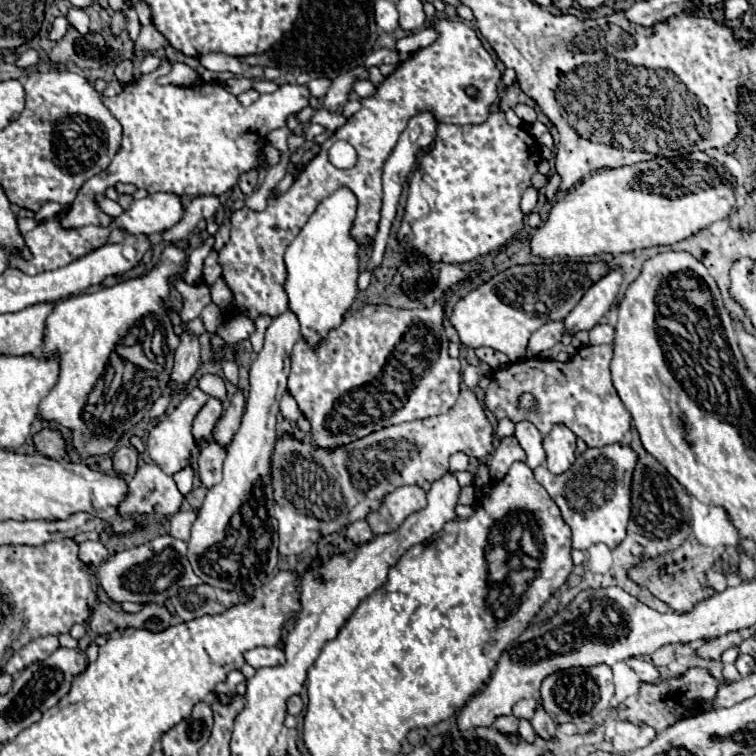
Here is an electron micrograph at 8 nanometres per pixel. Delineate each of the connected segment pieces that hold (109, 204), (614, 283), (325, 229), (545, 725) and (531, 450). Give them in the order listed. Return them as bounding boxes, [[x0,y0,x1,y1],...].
[[98,196,124,216],[564,266,622,334],[284,188,358,348],[530,702,556,738],[516,422,544,468]]

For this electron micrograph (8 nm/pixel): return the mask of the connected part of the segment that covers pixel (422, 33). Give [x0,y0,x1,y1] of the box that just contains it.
[398,26,438,52]

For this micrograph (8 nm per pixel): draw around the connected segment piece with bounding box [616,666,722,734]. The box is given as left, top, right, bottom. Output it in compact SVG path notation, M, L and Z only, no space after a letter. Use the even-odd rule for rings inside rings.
M694 666L694 668L688 668L680 676L662 678L656 684L642 684L638 694L618 704L616 712L620 720L628 720L632 724L648 724L656 728L656 734L660 734L664 728L676 724L680 718L688 718L696 710L696 706L702 708L704 704L710 704L716 698L716 692L720 686L722 682L718 682L706 668Z

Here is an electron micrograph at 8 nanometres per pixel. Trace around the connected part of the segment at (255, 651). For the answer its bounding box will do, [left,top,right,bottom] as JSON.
[244,648,284,668]

